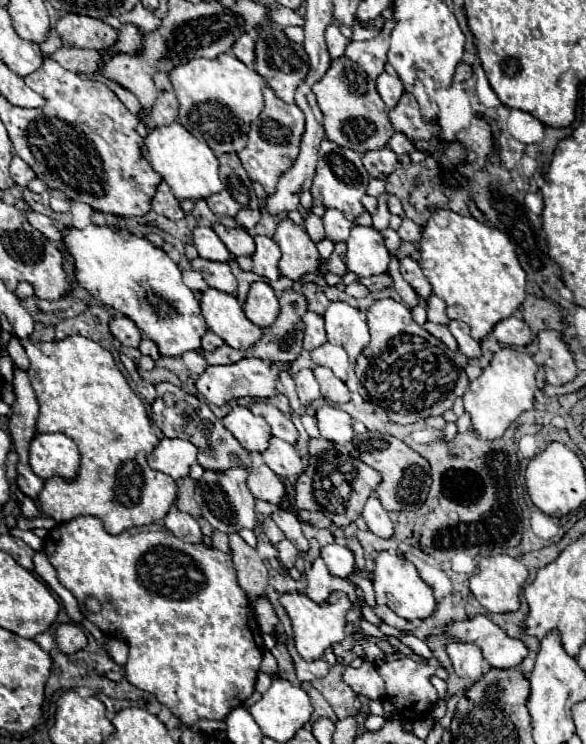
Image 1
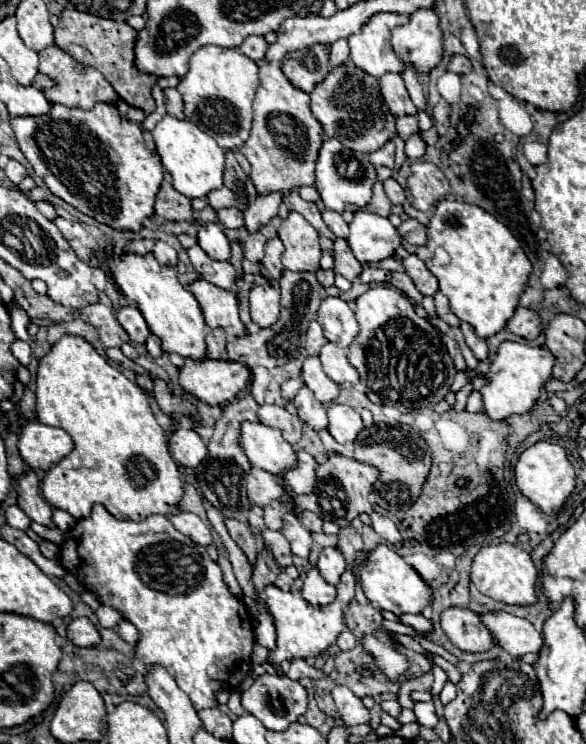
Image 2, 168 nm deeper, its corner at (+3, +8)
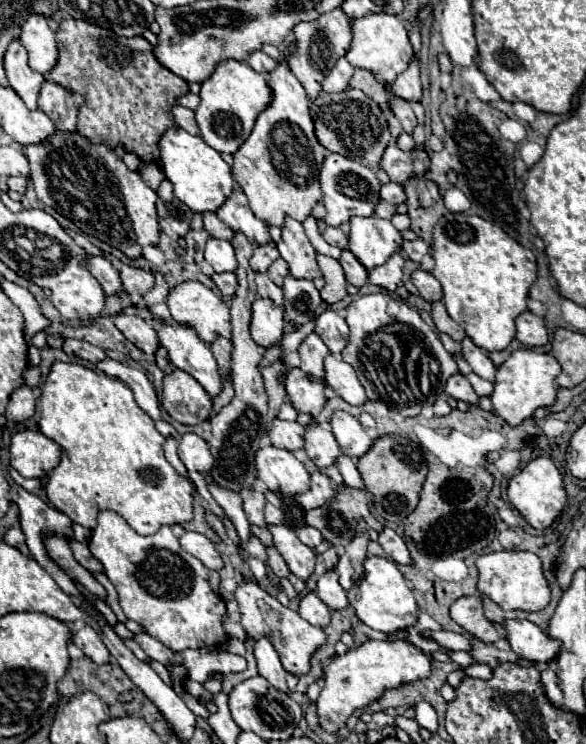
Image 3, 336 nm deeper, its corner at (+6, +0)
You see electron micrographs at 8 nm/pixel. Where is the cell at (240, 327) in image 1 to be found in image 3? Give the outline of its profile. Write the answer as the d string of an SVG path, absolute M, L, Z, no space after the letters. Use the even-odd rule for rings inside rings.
M185 281L177 285L169 293L167 305L171 317L177 323L187 323L195 327L201 341L211 343L219 335L231 339L229 307L203 283Z

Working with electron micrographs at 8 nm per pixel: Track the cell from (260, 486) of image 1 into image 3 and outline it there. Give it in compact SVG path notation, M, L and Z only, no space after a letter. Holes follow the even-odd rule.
M247 491L243 495L243 509L247 513L249 523L259 525L259 527L265 527L263 507L265 507L265 495L261 491Z

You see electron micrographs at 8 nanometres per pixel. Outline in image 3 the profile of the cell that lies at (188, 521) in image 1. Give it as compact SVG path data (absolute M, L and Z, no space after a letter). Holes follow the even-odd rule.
M185 531L181 537L179 537L179 543L181 543L181 549L191 553L193 557L197 557L207 569L215 569L219 571L223 567L223 561L213 545L211 539L207 539L205 535L201 533L193 533L193 531Z

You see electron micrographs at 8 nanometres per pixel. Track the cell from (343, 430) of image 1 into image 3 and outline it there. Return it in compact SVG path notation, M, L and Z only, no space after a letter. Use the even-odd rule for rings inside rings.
M345 411L333 413L331 427L333 427L333 435L339 443L339 449L349 457L361 457L373 445L373 439L367 435L367 431L361 427L361 423Z

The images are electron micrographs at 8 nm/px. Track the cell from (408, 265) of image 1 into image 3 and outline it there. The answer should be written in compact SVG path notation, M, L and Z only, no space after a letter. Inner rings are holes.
M417 269L417 271L413 271L411 281L413 281L413 285L419 289L419 295L421 295L425 301L433 303L433 301L439 301L439 299L443 297L443 293L441 293L441 283L439 283L431 273Z

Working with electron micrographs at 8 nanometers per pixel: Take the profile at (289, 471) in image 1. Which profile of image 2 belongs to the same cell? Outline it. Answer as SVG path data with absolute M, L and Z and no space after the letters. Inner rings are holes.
M298 451L298 467L288 469L284 473L286 483L292 487L292 491L296 495L308 495L314 489L316 483L316 459L312 455L308 455L306 451Z

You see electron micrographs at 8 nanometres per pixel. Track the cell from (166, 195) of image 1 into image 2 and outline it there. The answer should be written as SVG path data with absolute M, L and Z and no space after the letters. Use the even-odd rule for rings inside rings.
M164 173L162 187L156 195L156 215L168 221L188 221L192 217L190 199L172 187L170 173Z

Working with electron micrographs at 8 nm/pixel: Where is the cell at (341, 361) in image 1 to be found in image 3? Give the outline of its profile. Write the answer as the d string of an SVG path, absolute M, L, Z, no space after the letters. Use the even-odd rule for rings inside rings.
M337 355L325 357L325 383L349 405L363 405L367 399L355 369Z

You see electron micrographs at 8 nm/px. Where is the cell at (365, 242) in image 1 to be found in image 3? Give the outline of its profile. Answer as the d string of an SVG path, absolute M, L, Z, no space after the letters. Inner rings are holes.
M351 217L349 251L365 269L383 265L393 253L401 249L403 237L387 219L379 217Z

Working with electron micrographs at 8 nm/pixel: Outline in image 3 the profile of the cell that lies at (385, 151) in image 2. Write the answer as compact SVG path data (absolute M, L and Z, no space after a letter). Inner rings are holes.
M395 139L389 141L383 157L381 157L381 169L389 175L391 181L403 183L407 177L413 175L413 165L411 165L411 155L401 151L395 143Z

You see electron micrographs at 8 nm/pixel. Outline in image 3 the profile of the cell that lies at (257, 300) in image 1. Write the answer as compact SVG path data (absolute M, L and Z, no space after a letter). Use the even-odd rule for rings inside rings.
M255 299L253 301L253 319L251 319L251 337L261 347L281 343L285 333L283 309L277 307L271 299Z

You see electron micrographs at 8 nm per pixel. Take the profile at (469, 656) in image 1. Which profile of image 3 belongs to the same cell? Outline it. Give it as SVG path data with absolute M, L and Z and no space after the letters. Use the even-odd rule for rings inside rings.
M461 597L451 605L451 619L461 625L469 635L477 637L483 643L493 643L499 639L495 623L483 617L479 597Z

